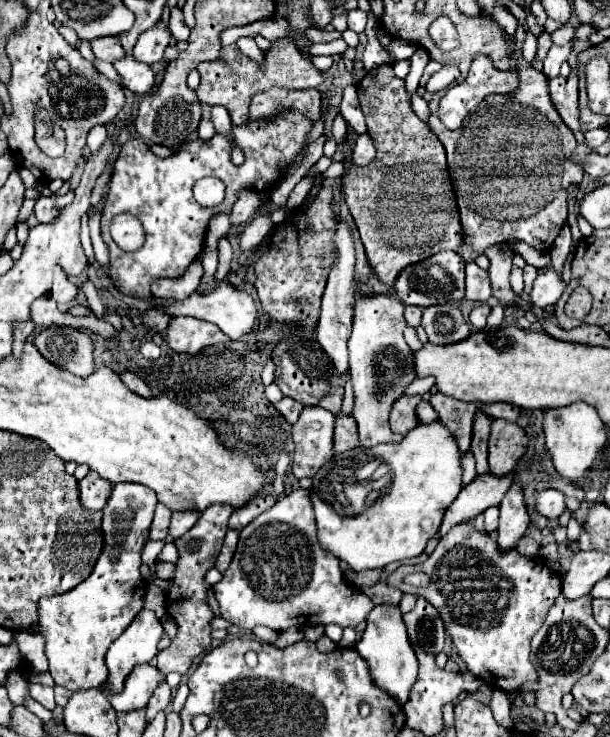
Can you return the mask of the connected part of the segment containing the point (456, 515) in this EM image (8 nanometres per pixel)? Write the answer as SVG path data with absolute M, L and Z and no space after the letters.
M493 472L477 474L475 480L471 484L467 484L459 492L459 496L451 502L437 534L445 536L453 526L457 526L461 522L469 522L477 514L485 512L489 506L499 506L499 502L503 500L505 492L509 490L509 486L513 484L515 478L517 478L517 474L511 474L511 476L509 474L495 476Z

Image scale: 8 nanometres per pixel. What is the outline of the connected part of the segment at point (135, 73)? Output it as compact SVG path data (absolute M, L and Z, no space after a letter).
M125 56L117 62L113 62L117 74L123 80L123 86L129 88L135 94L147 94L153 84L155 84L155 74L151 70L151 66L143 64L143 62L135 62L131 56Z

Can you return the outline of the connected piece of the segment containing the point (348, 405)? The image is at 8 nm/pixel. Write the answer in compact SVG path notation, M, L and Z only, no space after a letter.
M348 371L348 380L345 384L345 393L343 397L343 403L339 414L351 414L354 406L354 395L353 395L353 388L351 383L351 374Z

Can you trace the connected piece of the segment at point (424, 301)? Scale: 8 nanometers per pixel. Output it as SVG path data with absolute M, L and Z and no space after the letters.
M445 250L411 264L395 278L395 294L403 304L415 304L421 308L443 302L459 302L465 296L465 260L457 252Z

